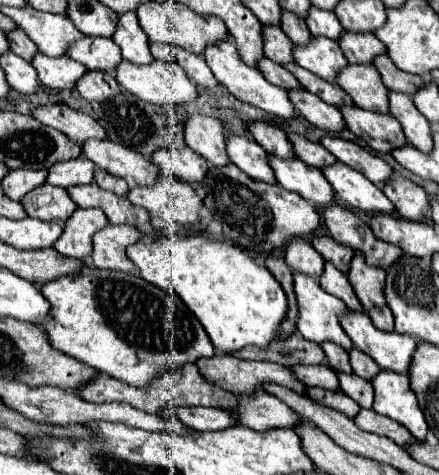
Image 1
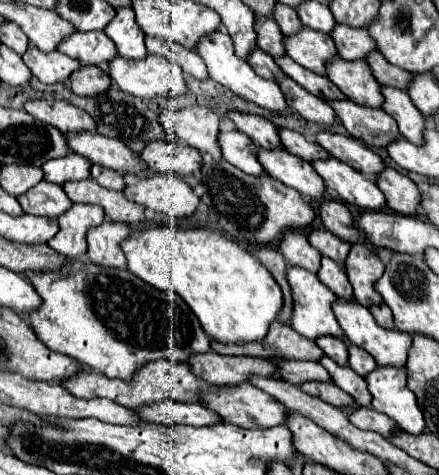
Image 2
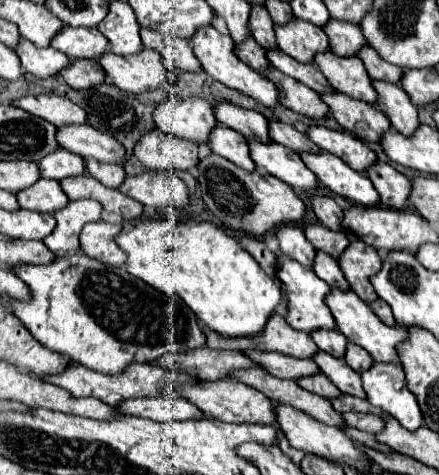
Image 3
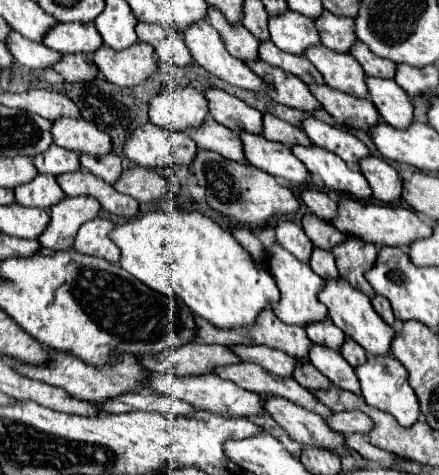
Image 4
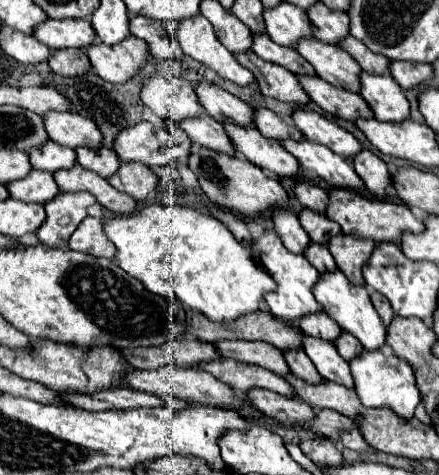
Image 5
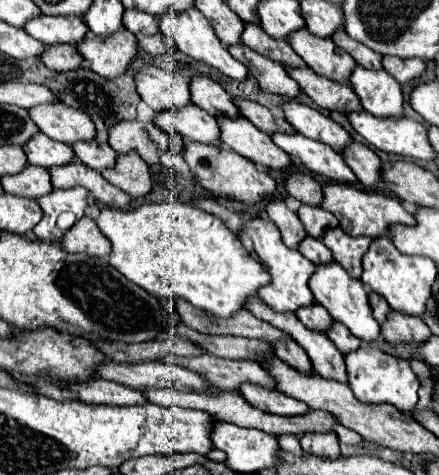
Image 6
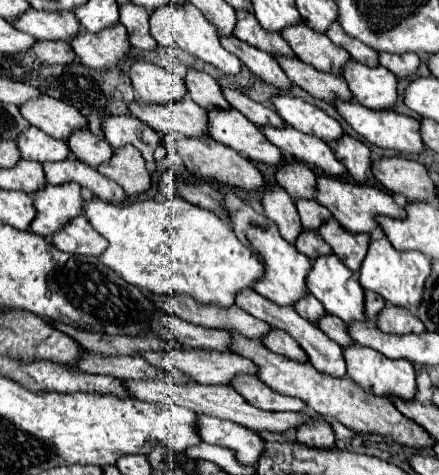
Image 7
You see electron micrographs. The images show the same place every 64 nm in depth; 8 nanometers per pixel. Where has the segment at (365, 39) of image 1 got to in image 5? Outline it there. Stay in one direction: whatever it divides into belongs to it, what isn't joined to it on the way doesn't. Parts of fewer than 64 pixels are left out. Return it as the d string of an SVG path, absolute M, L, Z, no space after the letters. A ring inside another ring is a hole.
M322 2L316 4L316 8L312 8L312 12L308 12L308 18L312 20L314 38L322 40L324 44L340 46L344 36L348 38L348 34L350 34L350 18L346 16L346 12L330 10Z

